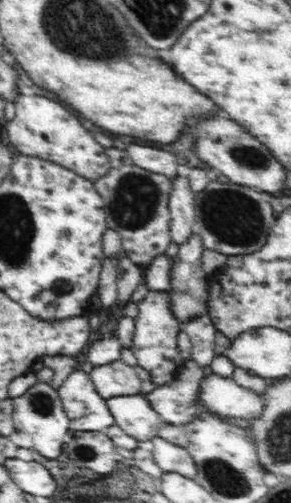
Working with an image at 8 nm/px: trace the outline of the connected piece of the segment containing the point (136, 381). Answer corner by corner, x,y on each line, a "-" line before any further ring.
123,359
93,367
89,377
97,393
106,400
117,396
135,395
141,391
142,380

